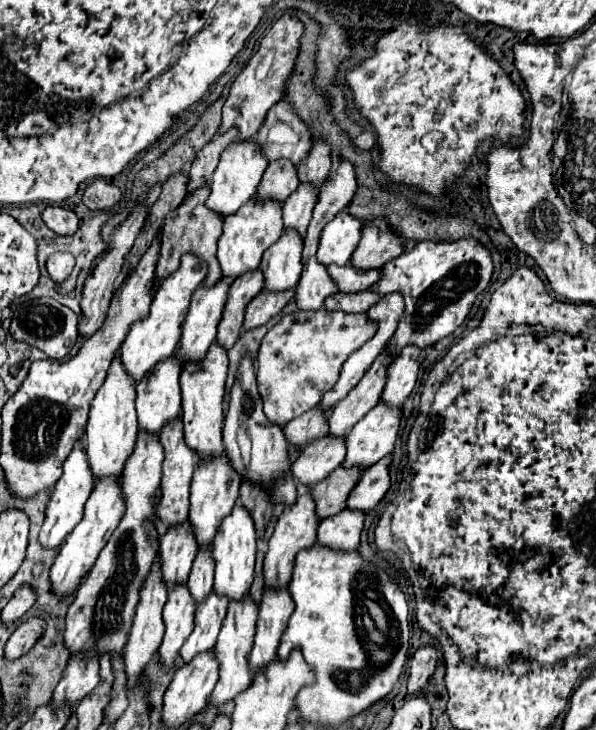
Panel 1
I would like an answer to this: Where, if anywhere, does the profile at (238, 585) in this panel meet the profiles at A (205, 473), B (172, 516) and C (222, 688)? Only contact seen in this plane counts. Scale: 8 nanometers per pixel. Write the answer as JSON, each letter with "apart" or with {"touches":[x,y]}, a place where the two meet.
{"A":{"touches":[220,524]},"B":"apart","C":{"touches":[239,602]}}

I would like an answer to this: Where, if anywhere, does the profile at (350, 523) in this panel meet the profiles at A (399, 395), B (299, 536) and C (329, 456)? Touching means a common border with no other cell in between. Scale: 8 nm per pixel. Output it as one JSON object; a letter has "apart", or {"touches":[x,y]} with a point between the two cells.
{"A":"apart","B":{"touches":[316,531]},"C":"apart"}

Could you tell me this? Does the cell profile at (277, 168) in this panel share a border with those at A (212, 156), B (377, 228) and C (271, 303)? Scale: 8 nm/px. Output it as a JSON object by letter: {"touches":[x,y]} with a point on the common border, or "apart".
{"A":"apart","B":"apart","C":"apart"}

